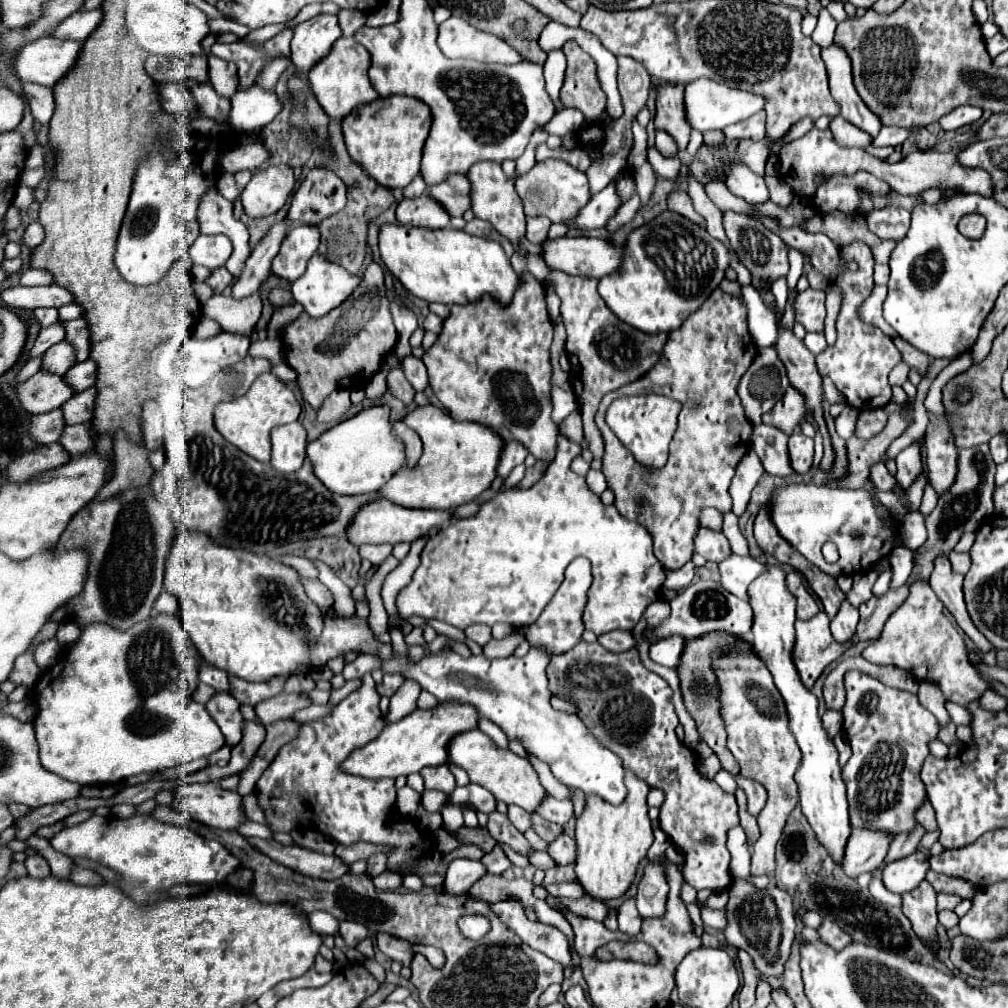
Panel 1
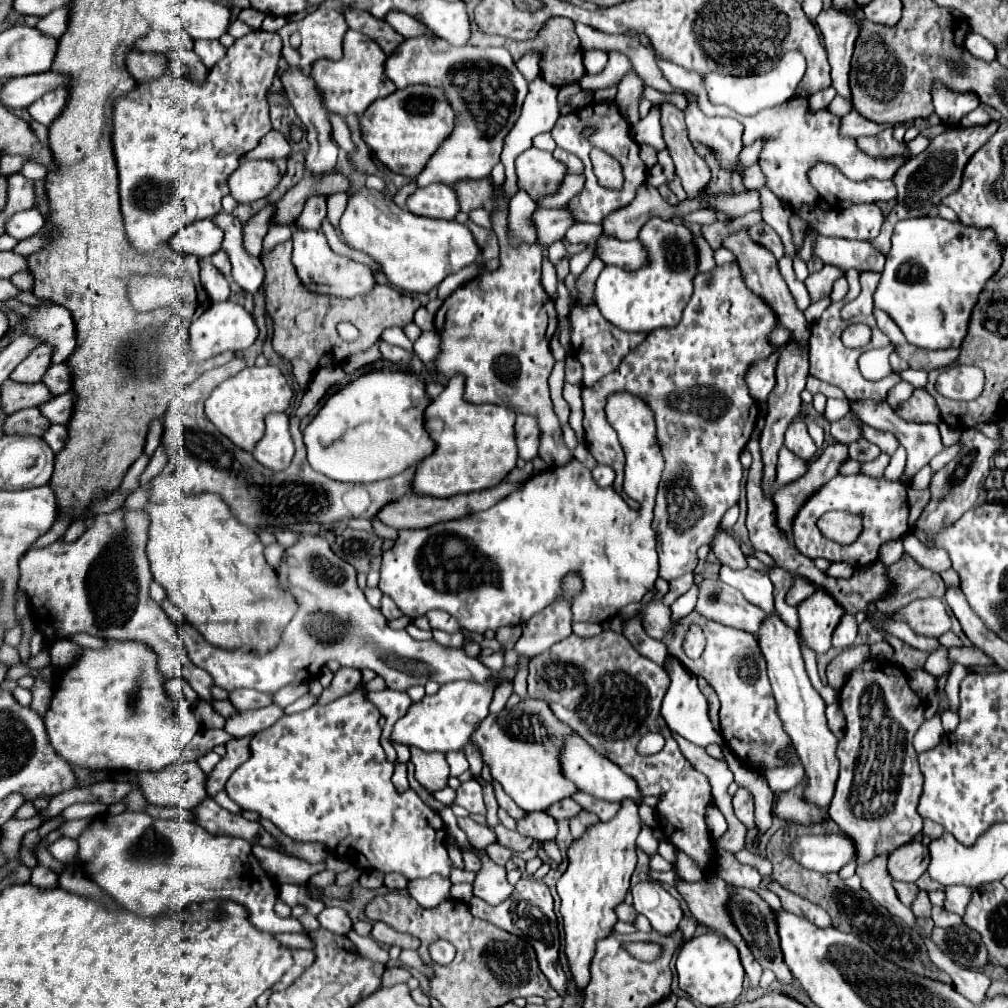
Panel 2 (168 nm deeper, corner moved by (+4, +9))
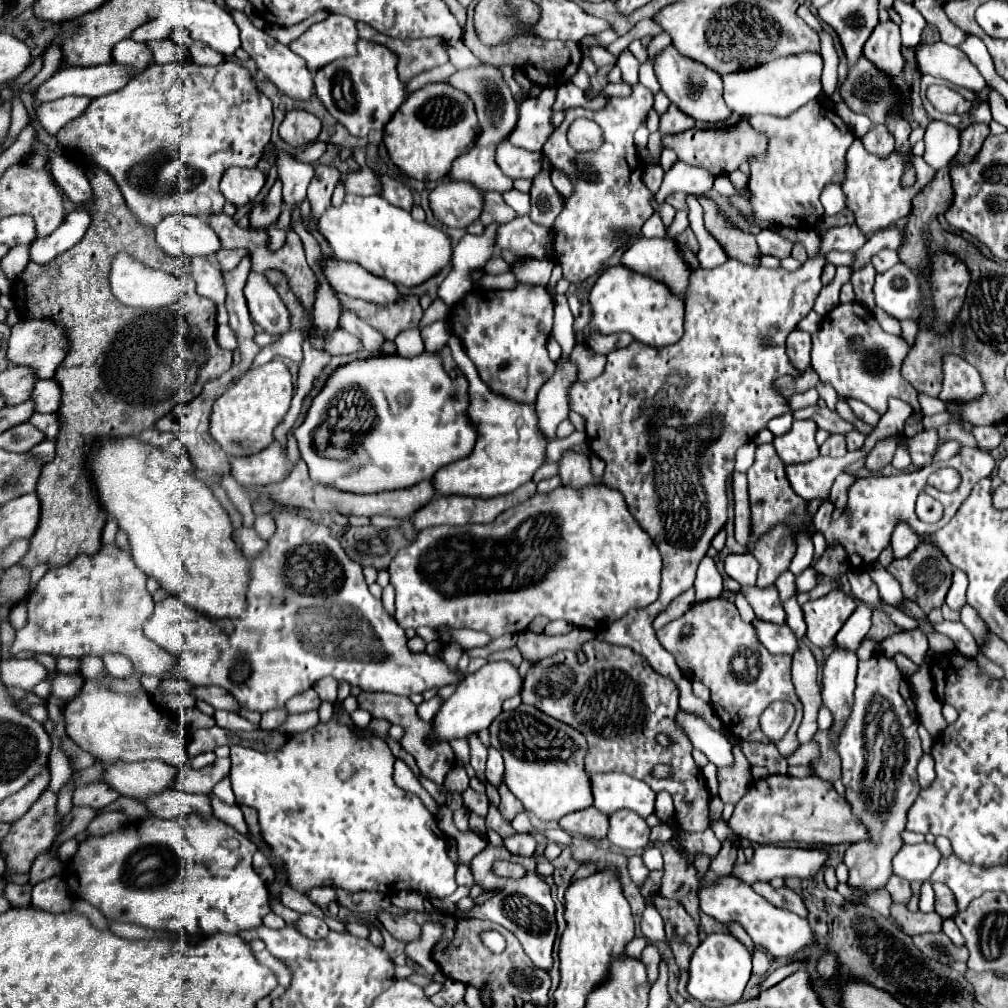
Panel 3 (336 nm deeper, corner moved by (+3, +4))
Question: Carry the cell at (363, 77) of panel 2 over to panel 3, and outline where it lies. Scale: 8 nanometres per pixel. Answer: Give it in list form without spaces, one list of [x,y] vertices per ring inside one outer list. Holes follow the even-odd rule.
[[[359,40],[357,56],[335,60],[315,72],[317,96],[327,112],[353,136],[367,136],[373,128],[383,128],[405,100],[405,84],[397,78],[397,56],[375,42]]]

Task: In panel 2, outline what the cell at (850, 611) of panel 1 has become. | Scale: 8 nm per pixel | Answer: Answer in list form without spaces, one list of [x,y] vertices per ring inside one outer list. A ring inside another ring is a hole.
[[[846,613],[840,621],[840,625],[836,627],[834,635],[832,635],[832,645],[838,647],[838,649],[846,649],[854,643],[856,639],[856,631],[858,631],[858,625],[854,621],[854,617],[850,613]]]

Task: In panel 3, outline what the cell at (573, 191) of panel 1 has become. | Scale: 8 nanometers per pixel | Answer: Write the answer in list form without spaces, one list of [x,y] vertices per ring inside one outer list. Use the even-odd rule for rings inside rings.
[[[507,140],[497,146],[497,164],[509,178],[533,180],[539,174],[539,152],[511,146]]]

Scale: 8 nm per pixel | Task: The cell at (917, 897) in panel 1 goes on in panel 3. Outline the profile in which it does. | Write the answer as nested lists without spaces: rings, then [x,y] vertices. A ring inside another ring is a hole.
[[[891,876],[885,888],[893,894],[891,898],[893,898],[895,902],[907,904],[907,902],[909,902],[909,898],[911,898],[911,888],[909,888],[909,882],[903,882],[903,880],[901,880],[901,878],[897,878],[897,876]]]

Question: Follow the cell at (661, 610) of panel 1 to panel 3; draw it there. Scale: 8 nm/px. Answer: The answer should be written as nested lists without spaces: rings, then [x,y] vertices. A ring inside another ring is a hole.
[[[719,598],[697,602],[687,610],[685,616],[665,624],[657,632],[657,638],[661,646],[673,654],[679,668],[683,670],[683,676],[701,682],[711,690],[711,706],[719,716],[719,720],[723,722],[723,728],[735,740],[767,744],[769,738],[759,728],[761,712],[775,700],[791,702],[795,706],[795,720],[787,730],[787,734],[775,746],[785,758],[797,750],[799,746],[797,728],[803,718],[803,704],[797,698],[791,682],[791,656],[771,654],[755,638],[755,628],[741,620],[737,608],[731,602],[719,602]],[[687,622],[695,626],[693,638],[681,640],[679,638],[681,626]]]

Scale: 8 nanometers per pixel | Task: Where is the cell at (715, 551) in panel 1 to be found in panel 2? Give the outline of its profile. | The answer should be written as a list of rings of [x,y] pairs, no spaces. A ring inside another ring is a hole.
[[[716,533],[714,543],[712,543],[712,551],[716,553],[716,557],[720,559],[722,565],[730,565],[732,569],[746,569],[746,555],[740,549],[740,543],[730,537],[728,533]]]

